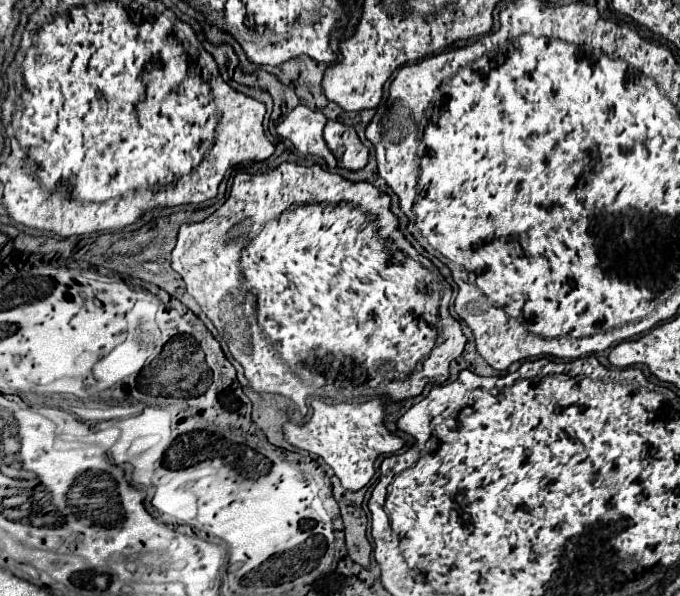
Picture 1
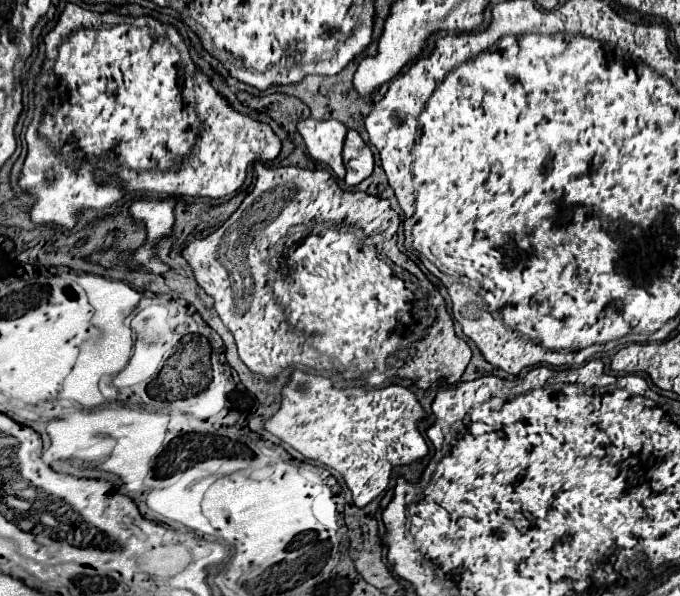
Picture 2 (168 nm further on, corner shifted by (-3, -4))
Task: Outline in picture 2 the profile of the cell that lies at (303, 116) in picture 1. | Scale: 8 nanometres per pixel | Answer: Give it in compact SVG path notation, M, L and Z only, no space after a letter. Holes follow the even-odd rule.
M302 120L298 124L298 132L302 134L306 148L312 158L326 162L336 176L344 178L344 160L342 160L342 146L348 128L338 120Z

